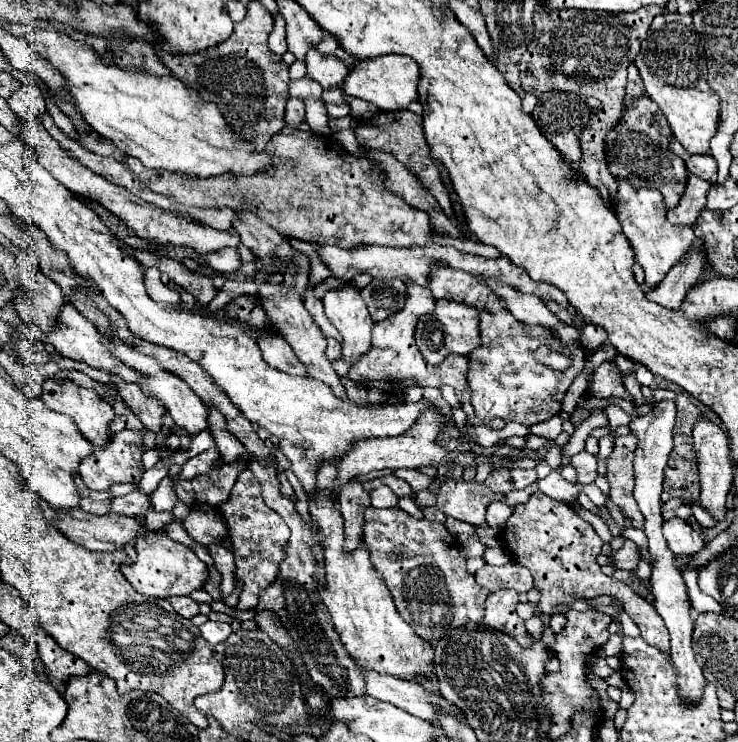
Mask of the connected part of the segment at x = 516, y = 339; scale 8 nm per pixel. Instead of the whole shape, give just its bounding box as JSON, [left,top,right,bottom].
[430,267,584,427]

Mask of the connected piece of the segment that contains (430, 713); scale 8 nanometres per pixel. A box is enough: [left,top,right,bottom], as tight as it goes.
[362,671,466,723]

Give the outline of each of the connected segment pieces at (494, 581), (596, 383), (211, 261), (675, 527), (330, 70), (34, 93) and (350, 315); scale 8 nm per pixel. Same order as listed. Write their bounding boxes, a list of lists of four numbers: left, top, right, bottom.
[[474,561,534,593],[588,363,626,399],[204,247,240,273],[662,519,706,555],[306,49,350,89],[8,85,46,119],[322,283,374,365]]

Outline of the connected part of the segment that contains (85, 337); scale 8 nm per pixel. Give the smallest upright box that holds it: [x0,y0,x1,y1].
[46,303,142,383]

